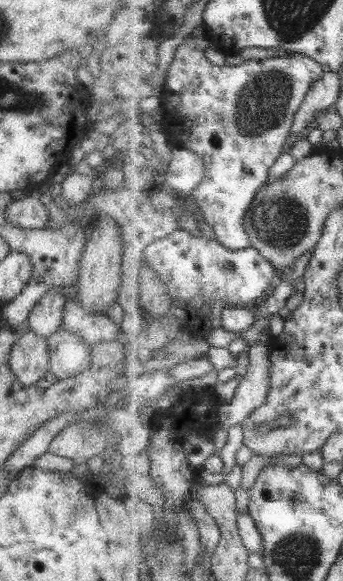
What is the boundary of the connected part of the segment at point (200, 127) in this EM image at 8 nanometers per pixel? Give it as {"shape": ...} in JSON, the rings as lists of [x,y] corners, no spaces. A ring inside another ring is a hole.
{"shape":[[[187,40],[177,48],[166,83],[158,92],[165,109],[165,121],[159,135],[165,145],[176,144],[190,149],[204,159],[205,175],[191,194],[201,210],[200,215],[212,228],[215,239],[227,249],[240,250],[252,246],[249,234],[245,231],[245,213],[249,213],[249,206],[256,193],[270,181],[269,176],[278,157],[288,149],[296,113],[300,111],[308,91],[325,73],[321,63],[305,54],[291,53],[290,57],[253,60],[233,67],[219,67],[205,57],[204,49],[195,47],[193,40]]]}

